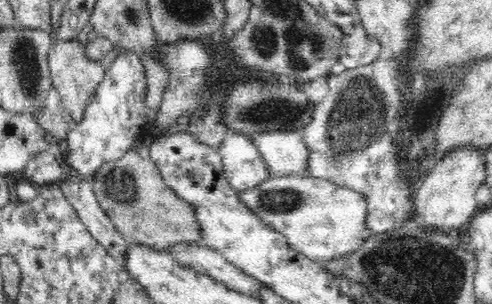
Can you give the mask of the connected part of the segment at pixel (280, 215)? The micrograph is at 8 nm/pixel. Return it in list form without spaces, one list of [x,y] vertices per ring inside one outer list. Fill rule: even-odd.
[[[312,175],[275,176],[263,181],[256,189],[238,193],[241,201],[259,216],[261,221],[285,235],[289,245],[297,253],[315,261],[331,261],[339,257],[349,257],[359,251],[367,237],[374,233],[367,228],[367,199],[361,193],[340,187],[327,179],[315,178]]]

